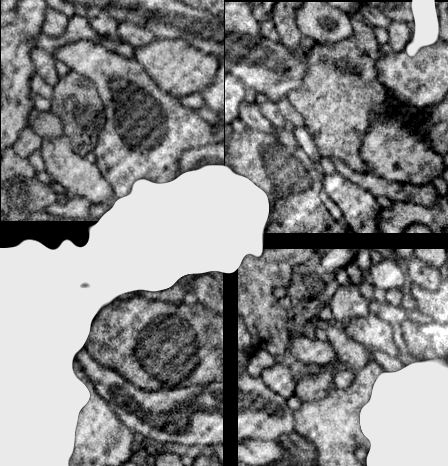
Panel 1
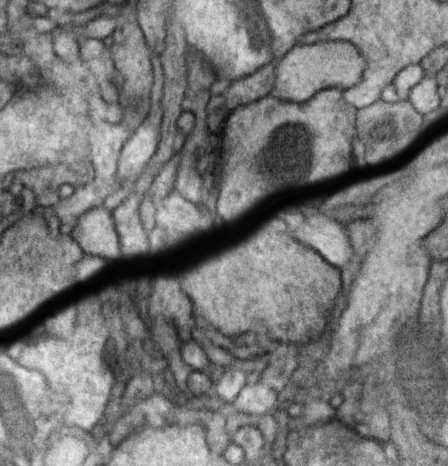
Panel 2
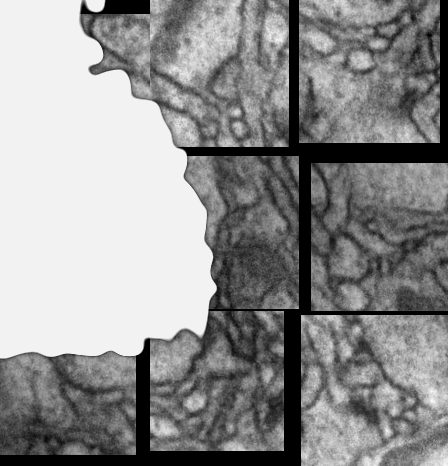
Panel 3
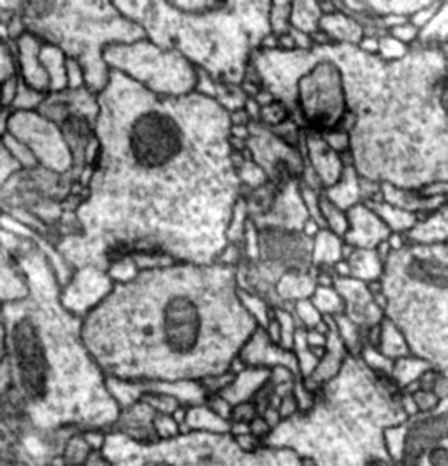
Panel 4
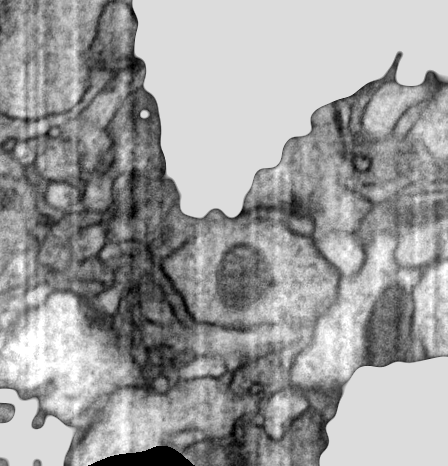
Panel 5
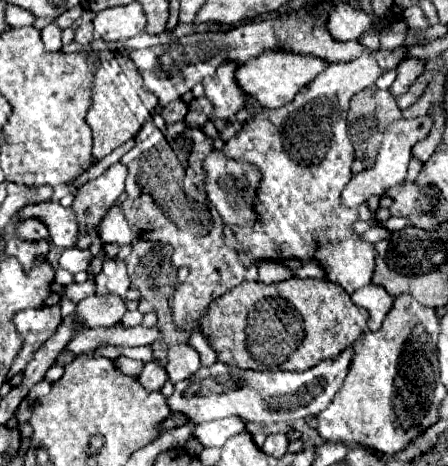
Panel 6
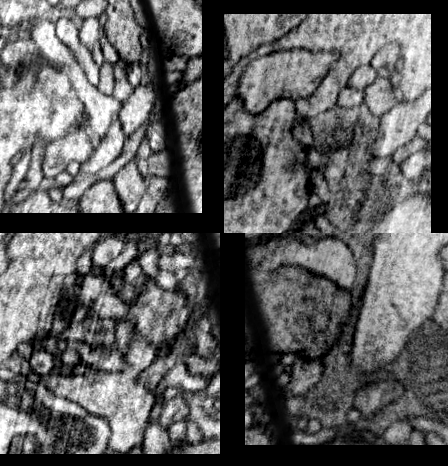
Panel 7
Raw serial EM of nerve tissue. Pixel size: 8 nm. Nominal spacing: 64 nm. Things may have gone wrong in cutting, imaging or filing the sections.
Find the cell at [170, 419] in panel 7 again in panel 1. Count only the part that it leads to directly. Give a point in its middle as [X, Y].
[311, 388]

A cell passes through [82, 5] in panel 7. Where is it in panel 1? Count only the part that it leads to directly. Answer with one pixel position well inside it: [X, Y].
[327, 26]

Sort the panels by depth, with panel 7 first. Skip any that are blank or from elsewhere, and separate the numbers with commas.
7, 2, 3, 4, 5, 6, 1

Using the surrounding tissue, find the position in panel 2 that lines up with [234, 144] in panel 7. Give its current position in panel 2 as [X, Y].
[281, 134]

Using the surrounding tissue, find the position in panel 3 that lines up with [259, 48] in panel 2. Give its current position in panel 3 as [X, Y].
[166, 59]

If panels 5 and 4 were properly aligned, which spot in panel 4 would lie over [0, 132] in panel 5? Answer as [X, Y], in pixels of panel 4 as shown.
[431, 204]

